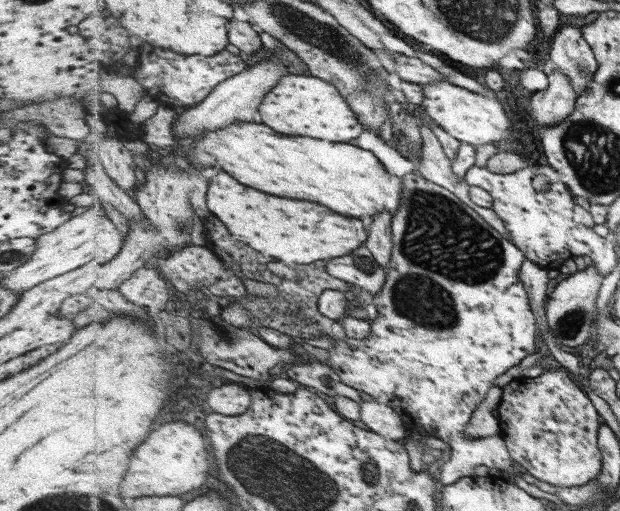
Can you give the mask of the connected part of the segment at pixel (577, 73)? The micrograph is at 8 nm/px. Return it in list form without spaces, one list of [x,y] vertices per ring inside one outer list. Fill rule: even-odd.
[[[565,25],[554,34],[550,58],[557,68],[571,77],[573,90],[580,95],[589,90],[589,83],[600,65],[582,29],[573,25]]]

